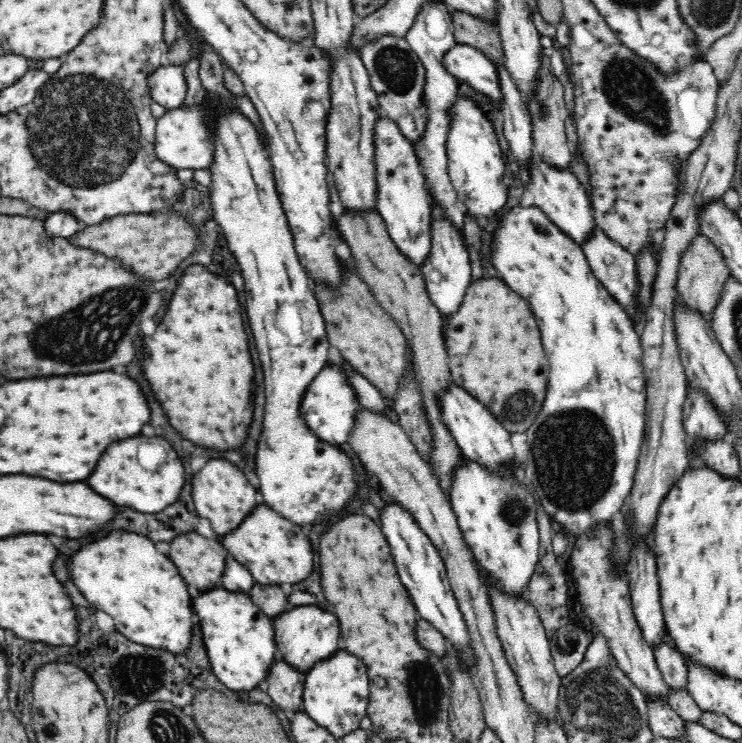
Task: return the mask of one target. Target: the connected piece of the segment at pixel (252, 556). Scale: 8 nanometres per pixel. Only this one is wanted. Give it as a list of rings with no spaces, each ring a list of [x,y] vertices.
[[[258,506],[256,512],[222,542],[233,558],[248,568],[260,584],[298,584],[310,578],[314,570],[314,550],[308,536],[300,526],[284,520],[266,506]]]

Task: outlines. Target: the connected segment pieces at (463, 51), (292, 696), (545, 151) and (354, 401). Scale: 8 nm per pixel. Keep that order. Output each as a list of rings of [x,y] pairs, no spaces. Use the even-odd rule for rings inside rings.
[[[456,44],[446,52],[444,67],[458,81],[474,88],[478,94],[488,98],[496,110],[504,100],[500,89],[500,75],[489,57],[467,44]]]
[[[280,658],[274,662],[268,681],[265,685],[266,693],[272,699],[276,707],[284,712],[303,712],[302,688],[304,688],[303,671],[294,670],[288,664],[284,664]]]
[[[544,54],[544,64],[540,68],[540,88],[538,96],[532,98],[528,103],[528,110],[532,115],[532,138],[533,154],[538,161],[543,162],[546,166],[557,168],[558,170],[568,170],[572,162],[572,152],[566,139],[565,124],[568,113],[564,107],[564,97],[562,97],[563,86],[560,78],[554,78],[548,70],[547,62],[549,57]]]
[[[342,358],[327,361],[308,386],[308,390],[302,398],[302,404],[300,404],[300,413],[302,413],[308,428],[312,429],[312,432],[316,436],[320,436],[323,441],[341,447],[346,447],[350,440],[350,435],[356,426],[356,420],[358,420],[358,414],[363,408],[358,400],[358,395],[356,395],[356,389],[352,387],[352,383],[348,383],[348,375],[342,367],[345,363]]]

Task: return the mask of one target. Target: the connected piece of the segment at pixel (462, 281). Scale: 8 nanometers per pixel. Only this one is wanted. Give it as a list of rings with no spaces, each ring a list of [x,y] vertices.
[[[432,201],[432,206],[432,250],[430,250],[428,261],[424,264],[421,272],[429,299],[446,320],[448,316],[454,316],[458,312],[458,308],[466,296],[466,290],[473,283],[471,264],[462,235],[454,227],[450,227],[450,223],[446,223],[442,217],[442,211],[434,205],[434,201]]]

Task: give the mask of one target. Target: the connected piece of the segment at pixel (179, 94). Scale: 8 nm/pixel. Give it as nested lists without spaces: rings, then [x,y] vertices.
[[[164,63],[148,77],[147,81],[154,102],[164,106],[166,110],[184,104],[188,94],[184,66]]]

